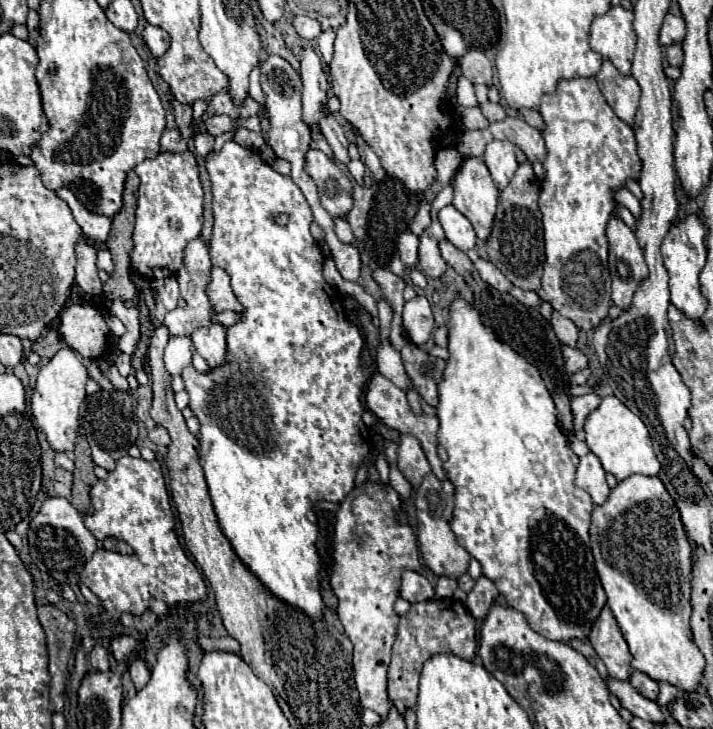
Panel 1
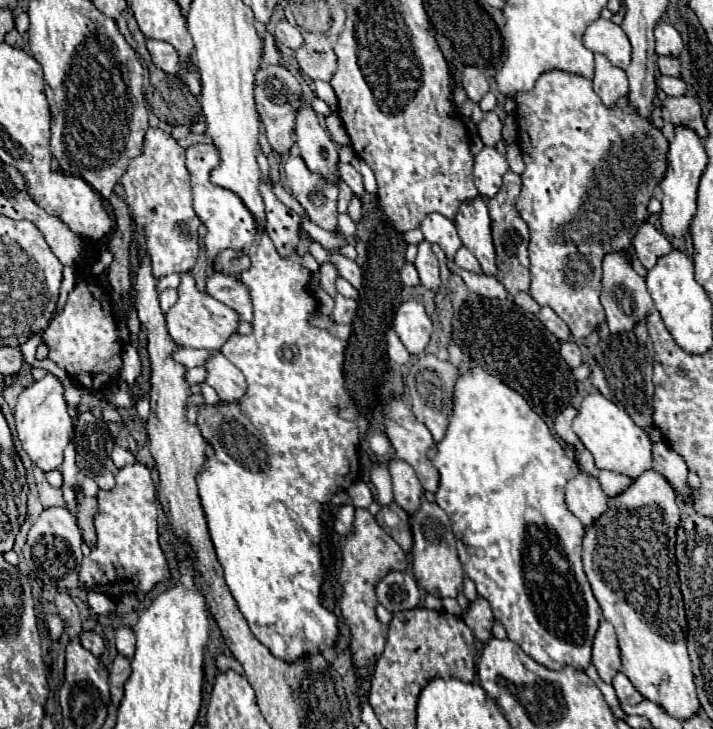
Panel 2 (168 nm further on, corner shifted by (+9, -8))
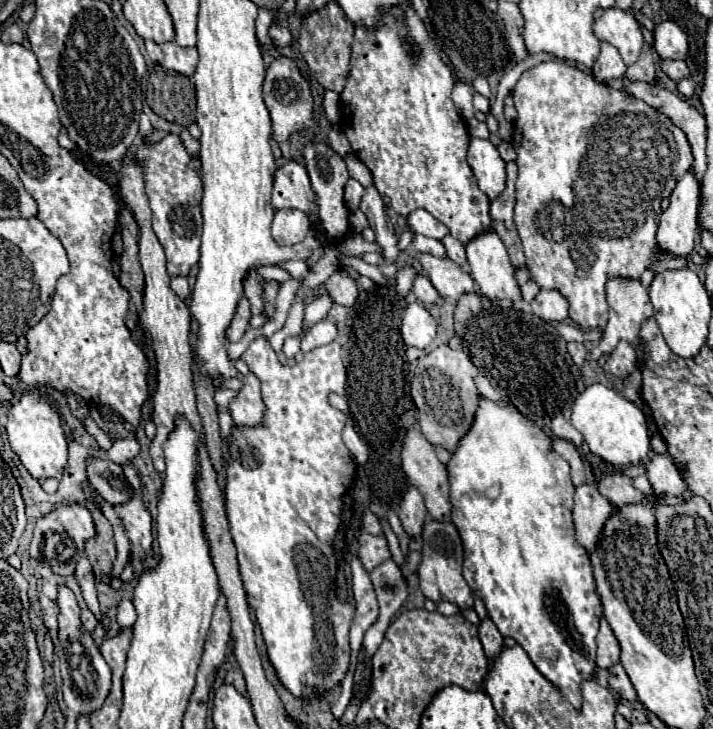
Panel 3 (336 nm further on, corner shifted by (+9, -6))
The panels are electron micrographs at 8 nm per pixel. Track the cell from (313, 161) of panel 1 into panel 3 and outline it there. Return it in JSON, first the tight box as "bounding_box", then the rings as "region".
{"bounding_box":[272,162,318,224],"region":[[[286,162],[274,174],[272,208],[296,208],[310,216],[312,224],[318,222],[318,208],[314,204],[314,190],[310,188],[310,178],[300,162]]]}

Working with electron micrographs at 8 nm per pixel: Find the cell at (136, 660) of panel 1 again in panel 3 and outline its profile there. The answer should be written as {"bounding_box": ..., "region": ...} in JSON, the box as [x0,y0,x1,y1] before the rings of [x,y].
{"bounding_box":[118,600,136,628],"region":[[[122,600],[118,604],[118,624],[122,628],[130,628],[134,622],[136,622],[136,610],[132,600]]]}

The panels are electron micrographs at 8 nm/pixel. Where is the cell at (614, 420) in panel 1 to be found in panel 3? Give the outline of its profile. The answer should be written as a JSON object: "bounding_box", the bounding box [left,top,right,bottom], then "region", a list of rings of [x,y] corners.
{"bounding_box":[572,384,650,466],"region":[[[604,384],[588,386],[572,406],[572,426],[584,436],[584,442],[590,446],[590,452],[600,456],[602,460],[624,466],[624,464],[638,464],[644,462],[650,450],[650,436],[648,426],[642,410],[632,404],[630,400],[622,398],[614,388]]]}

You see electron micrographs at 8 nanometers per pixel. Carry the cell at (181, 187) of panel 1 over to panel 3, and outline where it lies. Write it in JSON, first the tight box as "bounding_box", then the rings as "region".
{"bounding_box":[134,134,202,276],"region":[[[168,134],[162,142],[152,146],[136,146],[134,156],[144,162],[146,196],[152,208],[152,226],[166,252],[170,276],[186,276],[200,260],[200,194],[202,180],[198,170],[192,170],[192,156],[186,152],[176,134]]]}

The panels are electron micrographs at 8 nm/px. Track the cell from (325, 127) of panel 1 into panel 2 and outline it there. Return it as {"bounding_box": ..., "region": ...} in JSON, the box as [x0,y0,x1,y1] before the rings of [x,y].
{"bounding_box":[338,164,364,196],"region":[[[338,164],[338,172],[340,172],[340,178],[352,188],[352,192],[356,196],[364,196],[364,186],[362,186],[362,176],[350,166],[350,164]]]}

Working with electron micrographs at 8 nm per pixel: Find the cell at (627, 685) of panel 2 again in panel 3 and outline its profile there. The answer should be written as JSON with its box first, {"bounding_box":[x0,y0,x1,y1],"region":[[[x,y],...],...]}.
{"bounding_box":[608,664,636,702],"region":[[[614,664],[608,668],[608,686],[624,700],[636,702],[636,690],[626,674],[626,670],[622,668],[622,664]]]}

